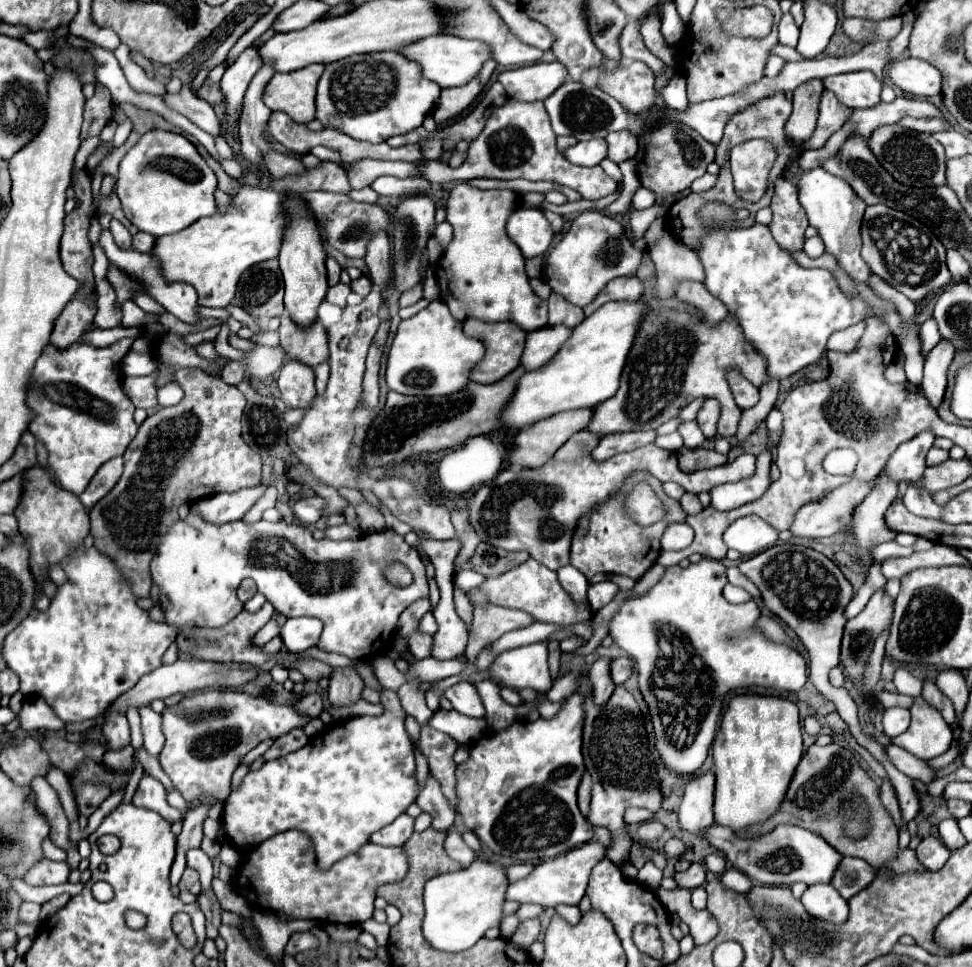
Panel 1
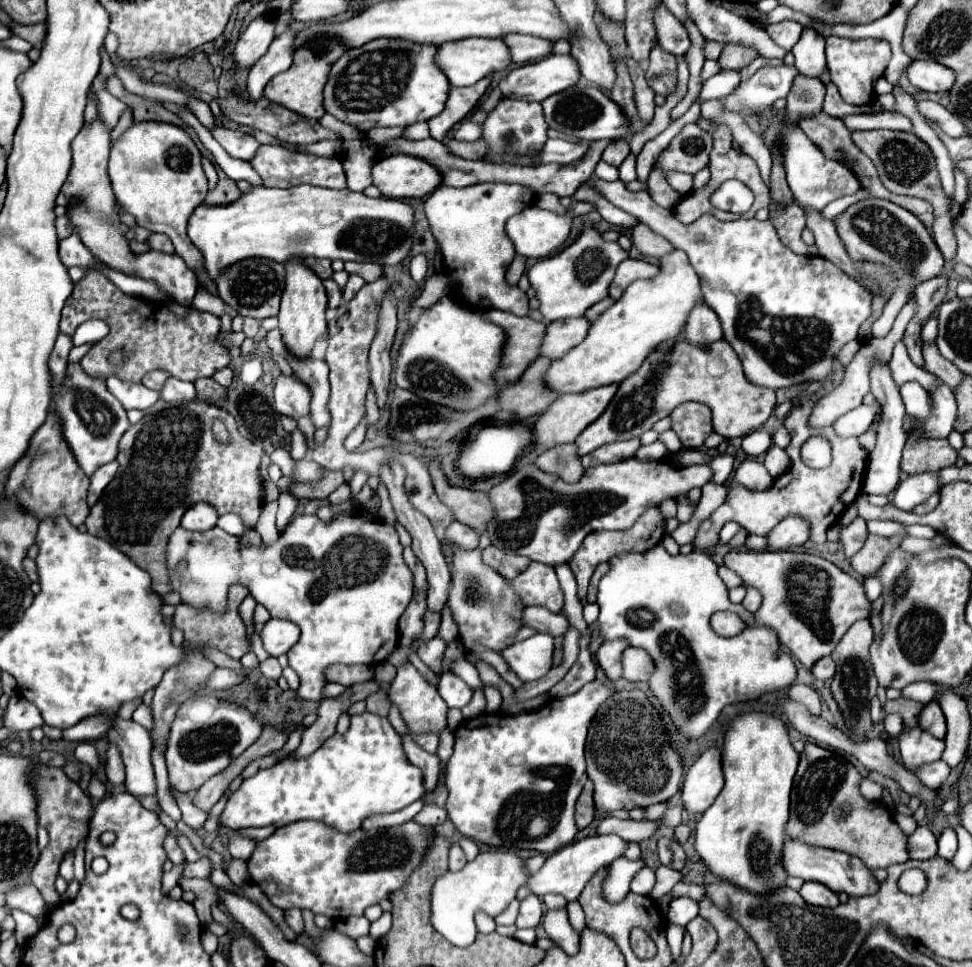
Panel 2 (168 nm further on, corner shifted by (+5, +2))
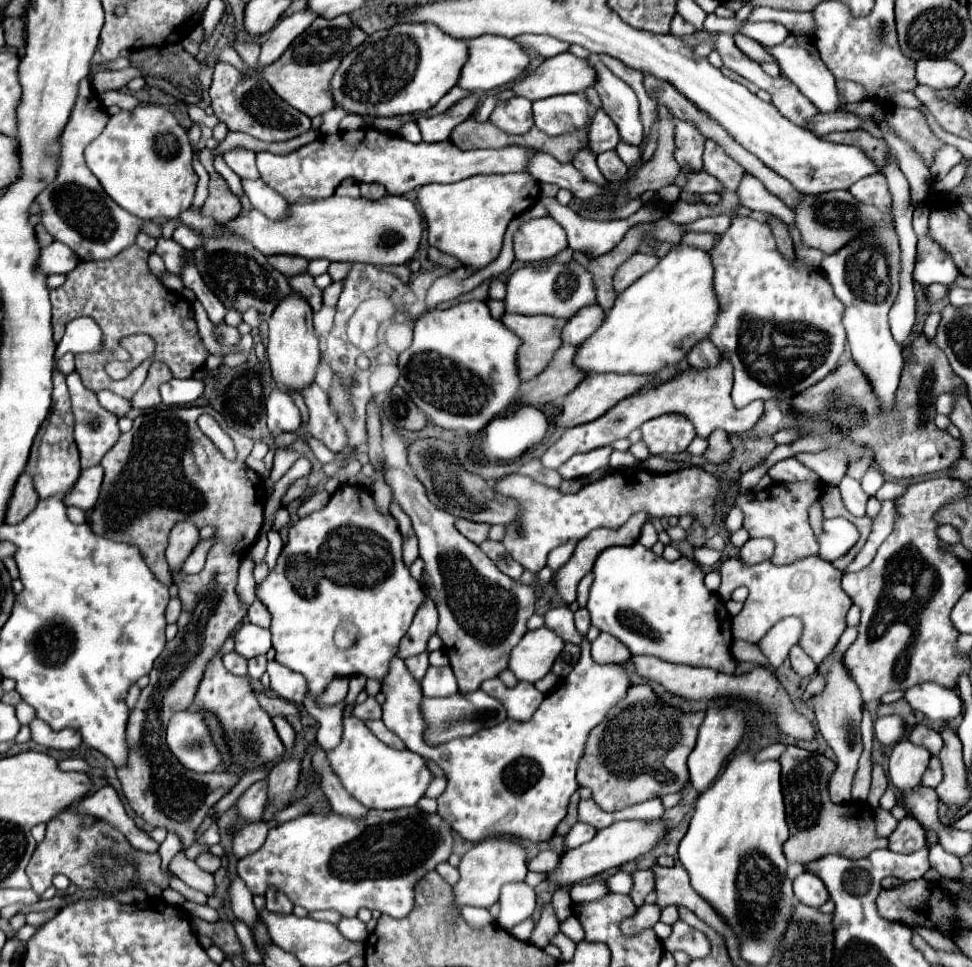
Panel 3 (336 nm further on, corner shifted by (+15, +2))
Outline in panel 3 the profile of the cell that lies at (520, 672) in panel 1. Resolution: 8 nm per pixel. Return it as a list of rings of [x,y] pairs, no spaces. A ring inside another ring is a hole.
[[[547,628],[525,632],[521,642],[511,650],[509,670],[517,680],[537,682],[551,670],[563,644],[565,642]]]

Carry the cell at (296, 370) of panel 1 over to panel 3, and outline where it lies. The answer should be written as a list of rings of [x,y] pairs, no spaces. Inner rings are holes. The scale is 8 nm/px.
[[[275,388],[265,404],[267,426],[273,436],[281,432],[297,432],[301,426],[301,414],[291,396],[285,390]]]

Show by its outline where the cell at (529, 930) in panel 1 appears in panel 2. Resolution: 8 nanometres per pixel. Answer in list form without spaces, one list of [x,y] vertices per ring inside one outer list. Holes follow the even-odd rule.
[[[531,894],[525,900],[521,900],[519,916],[517,916],[517,928],[535,928],[543,916],[543,902],[539,896]]]

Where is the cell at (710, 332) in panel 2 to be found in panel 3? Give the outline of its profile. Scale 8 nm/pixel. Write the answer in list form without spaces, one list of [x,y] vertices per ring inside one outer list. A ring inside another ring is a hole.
[[[705,338],[705,340],[699,340],[689,352],[687,352],[687,362],[695,368],[705,368],[709,364],[715,364],[719,360],[721,352],[717,350],[717,346]]]

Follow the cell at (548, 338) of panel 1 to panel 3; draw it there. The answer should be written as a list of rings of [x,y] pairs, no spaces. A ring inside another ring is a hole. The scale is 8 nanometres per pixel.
[[[585,306],[581,308],[575,316],[571,316],[567,320],[567,324],[561,330],[561,342],[567,344],[581,344],[585,338],[589,338],[601,324],[605,312],[601,310],[601,306]]]

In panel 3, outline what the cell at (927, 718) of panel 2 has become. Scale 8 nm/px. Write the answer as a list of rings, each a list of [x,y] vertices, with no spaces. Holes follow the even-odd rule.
[[[917,724],[917,726],[909,732],[909,740],[911,740],[913,744],[925,746],[933,756],[941,750],[941,744],[943,744],[939,732],[935,732],[935,730],[933,730],[931,726],[927,726],[927,724]]]

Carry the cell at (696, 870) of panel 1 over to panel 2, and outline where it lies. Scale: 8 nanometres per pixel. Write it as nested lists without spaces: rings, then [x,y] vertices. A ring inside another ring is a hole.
[[[659,866],[659,868],[655,870],[655,876],[657,876],[657,882],[655,882],[655,886],[653,886],[651,894],[649,894],[653,900],[657,900],[659,896],[671,892],[671,888],[673,888],[677,882],[683,880],[683,874],[681,874],[681,872],[673,870],[673,868],[667,868],[667,866]]]

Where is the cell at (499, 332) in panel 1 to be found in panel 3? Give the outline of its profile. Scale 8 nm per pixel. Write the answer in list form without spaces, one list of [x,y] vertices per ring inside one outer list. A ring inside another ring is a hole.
[[[507,312],[503,314],[501,322],[521,338],[521,346],[517,350],[517,368],[521,382],[527,382],[537,376],[541,368],[545,368],[545,364],[553,358],[553,352],[561,346],[559,332],[565,320]]]

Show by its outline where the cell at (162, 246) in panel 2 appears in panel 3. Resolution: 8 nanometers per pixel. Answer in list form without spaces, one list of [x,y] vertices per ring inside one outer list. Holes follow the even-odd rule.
[[[159,238],[157,240],[155,254],[159,254],[163,258],[165,268],[169,272],[173,272],[173,274],[179,274],[181,272],[181,264],[183,264],[181,256],[183,256],[183,252],[185,250],[177,242],[173,242],[173,240],[165,240],[165,238]]]

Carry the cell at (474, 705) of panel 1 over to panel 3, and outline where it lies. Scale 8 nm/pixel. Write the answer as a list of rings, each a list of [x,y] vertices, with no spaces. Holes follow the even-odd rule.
[[[429,668],[421,680],[423,694],[429,698],[445,698],[457,694],[457,680],[451,668]]]

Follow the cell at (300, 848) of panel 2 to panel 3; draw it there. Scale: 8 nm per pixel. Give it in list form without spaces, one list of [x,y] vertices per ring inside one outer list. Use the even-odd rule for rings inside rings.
[[[415,806],[413,808],[401,808],[401,810],[369,810],[369,816],[365,816],[365,820],[345,820],[345,816],[337,816],[337,814],[329,814],[329,816],[303,814],[303,816],[289,820],[285,824],[273,826],[267,834],[265,844],[257,852],[253,852],[253,854],[249,854],[237,862],[237,874],[245,880],[251,894],[265,896],[265,892],[269,888],[275,888],[275,890],[283,892],[295,906],[303,906],[309,912],[313,912],[313,910],[337,910],[343,916],[355,916],[359,912],[359,908],[369,908],[369,910],[381,910],[383,914],[389,914],[393,918],[403,918],[413,908],[413,888],[415,888],[417,880],[421,880],[421,876],[425,876],[425,872],[433,870],[439,862],[445,862],[451,852],[453,852],[453,830],[449,828],[449,824],[445,824],[445,820],[441,820],[441,816],[425,814],[425,812],[417,810]]]

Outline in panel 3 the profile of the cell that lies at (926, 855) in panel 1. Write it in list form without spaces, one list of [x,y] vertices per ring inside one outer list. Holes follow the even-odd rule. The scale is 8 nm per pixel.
[[[905,816],[889,836],[889,850],[899,854],[911,854],[925,846],[927,846],[925,830],[911,816]]]

